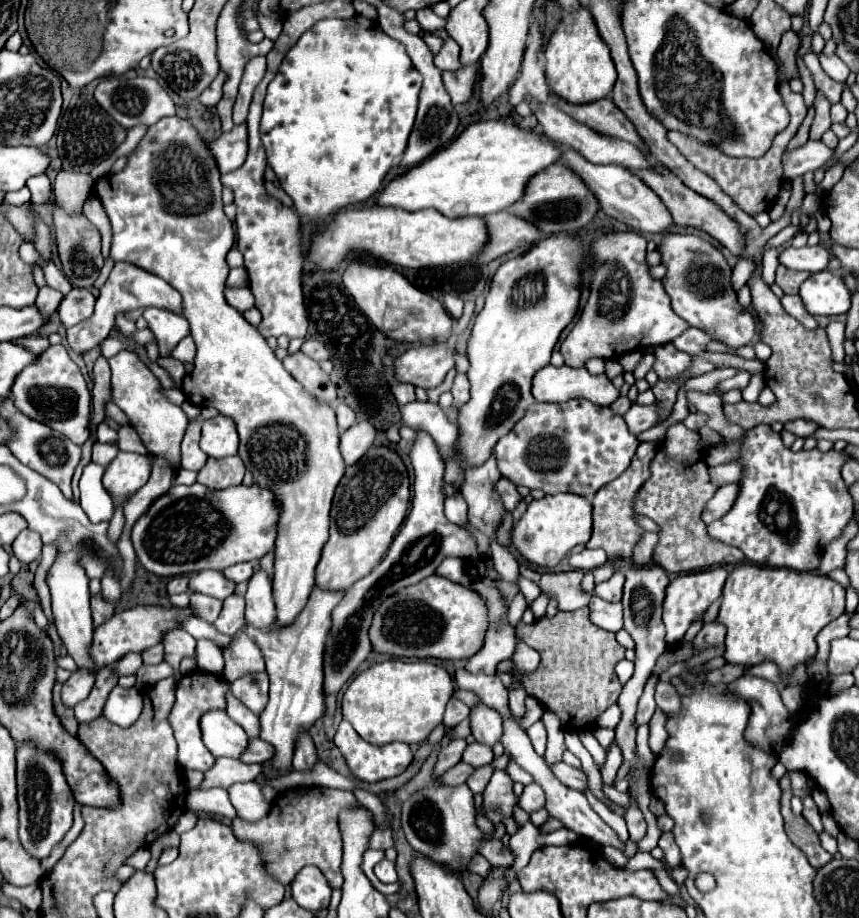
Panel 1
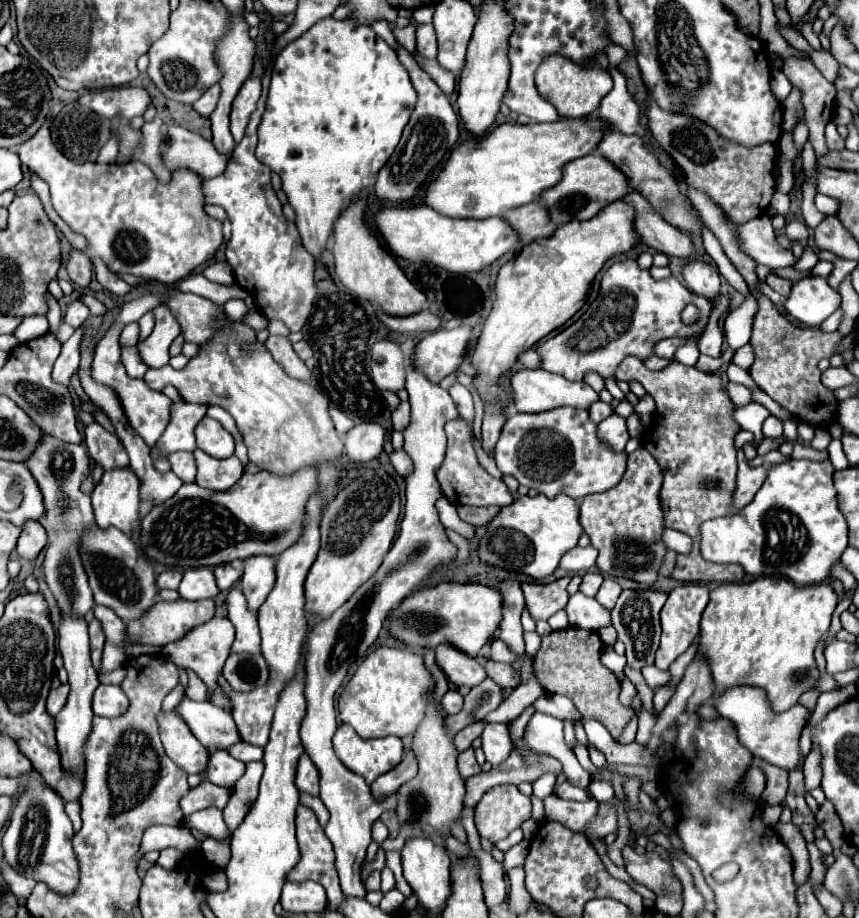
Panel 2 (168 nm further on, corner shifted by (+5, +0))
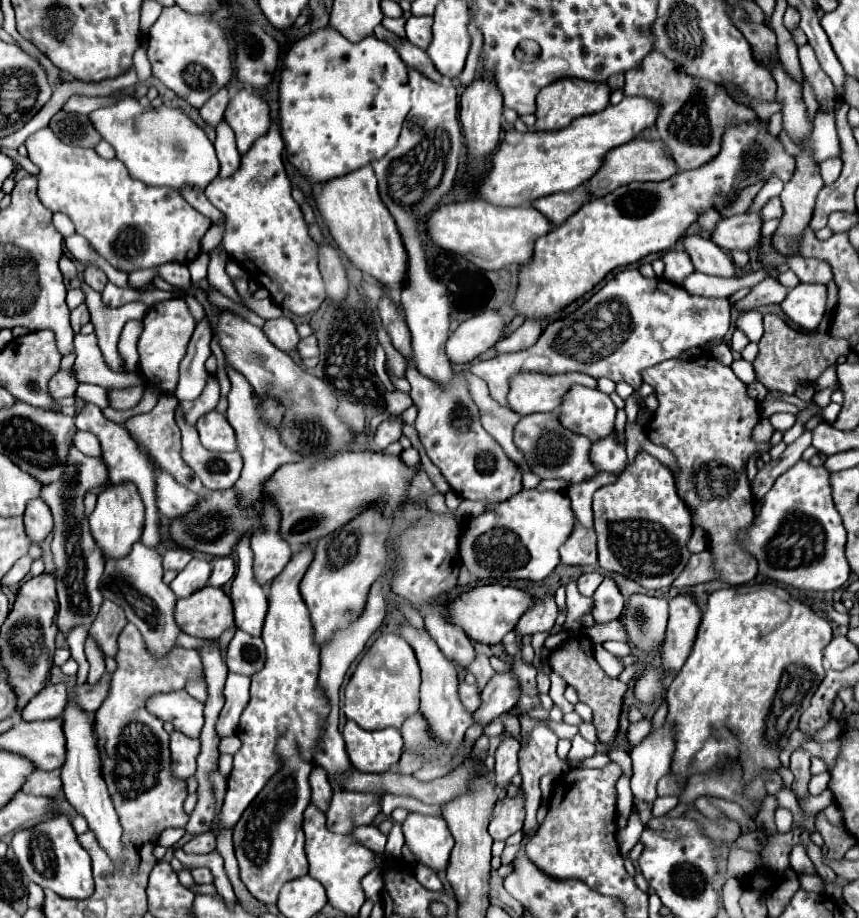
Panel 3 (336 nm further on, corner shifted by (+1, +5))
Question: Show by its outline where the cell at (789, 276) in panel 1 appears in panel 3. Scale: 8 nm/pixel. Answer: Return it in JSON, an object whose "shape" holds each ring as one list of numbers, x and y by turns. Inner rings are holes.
{"shape":[[767,277,761,283,757,283,755,287,751,287,749,295,735,303,735,309,737,311,749,311,749,309,757,309,761,305,781,303,785,299,785,295,787,295,787,289,779,281]]}

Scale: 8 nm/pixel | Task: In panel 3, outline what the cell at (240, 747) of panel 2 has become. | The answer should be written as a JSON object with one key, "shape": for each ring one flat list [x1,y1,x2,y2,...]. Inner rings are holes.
{"shape":[[229,735,229,737,221,739,221,743,219,743,219,751,229,753,229,755,235,755,239,751,239,747,241,747,241,741,235,735]]}

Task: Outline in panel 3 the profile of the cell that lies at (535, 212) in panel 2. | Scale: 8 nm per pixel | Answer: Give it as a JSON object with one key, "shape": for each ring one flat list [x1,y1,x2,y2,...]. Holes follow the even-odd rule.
{"shape":[[577,187,575,191,569,191,569,193,553,193,553,195,541,197,533,201,533,207,539,209,553,225,561,225,573,213,577,213,577,209,581,209,581,205,585,205,589,199,593,197,589,197,587,189]]}

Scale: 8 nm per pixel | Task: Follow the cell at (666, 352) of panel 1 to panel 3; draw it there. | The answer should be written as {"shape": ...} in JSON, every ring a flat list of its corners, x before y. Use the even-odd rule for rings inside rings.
{"shape":[[711,355,669,359,645,369,643,381,655,389,659,399,659,409,647,423,647,437,655,445,671,449,679,459,679,497,697,513,699,527,709,535,709,549,715,557,715,569,719,571,721,581,729,585,749,583,757,575,757,561,737,539,755,517,745,465,753,453,769,453,773,447,769,441,757,443,751,439,753,427,759,421,759,403,745,395,747,385,733,369]]}

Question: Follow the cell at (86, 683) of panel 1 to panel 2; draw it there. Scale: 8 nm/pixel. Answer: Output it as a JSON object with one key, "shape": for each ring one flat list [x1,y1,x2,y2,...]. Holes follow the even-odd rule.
{"shape":[[63,684,63,686,55,688,55,690,51,690,49,698,47,698,47,712,51,716,57,716,63,710,67,698,69,698,69,684]]}

